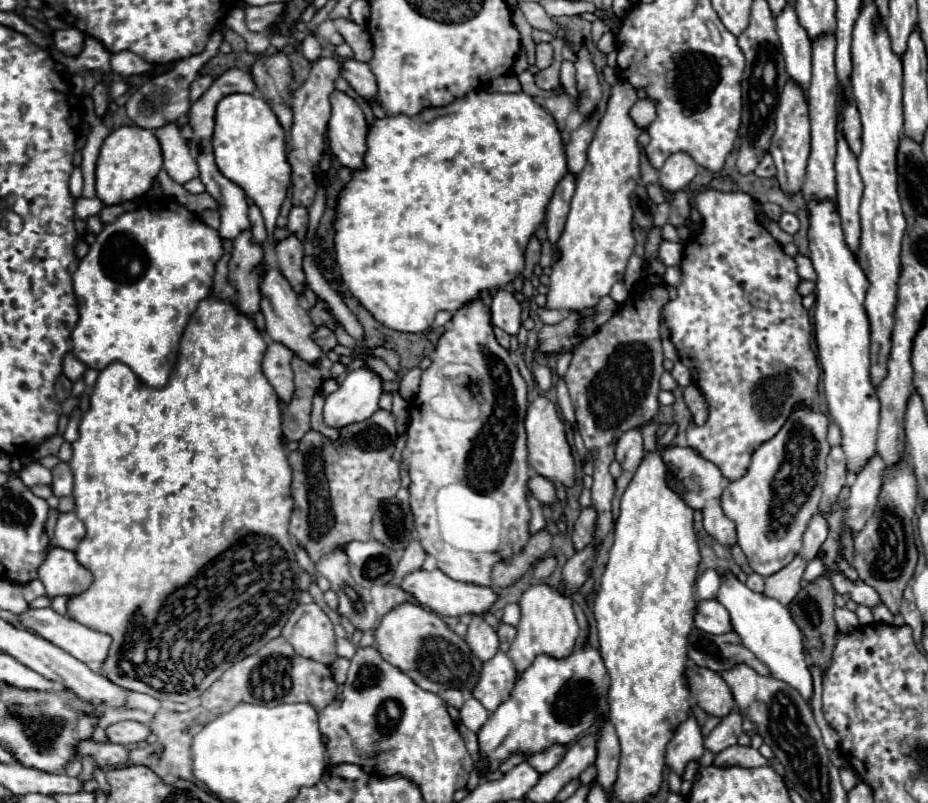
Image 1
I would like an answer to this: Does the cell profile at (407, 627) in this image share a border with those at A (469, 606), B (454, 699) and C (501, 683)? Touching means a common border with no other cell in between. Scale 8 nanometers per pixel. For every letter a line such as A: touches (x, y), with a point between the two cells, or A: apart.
A: touches (430, 609)
B: touches (454, 687)
C: touches (477, 679)

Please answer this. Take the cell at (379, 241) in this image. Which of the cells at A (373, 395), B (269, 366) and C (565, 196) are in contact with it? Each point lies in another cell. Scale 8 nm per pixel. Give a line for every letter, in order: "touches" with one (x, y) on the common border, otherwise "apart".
A: apart
B: apart
C: touches (551, 196)

